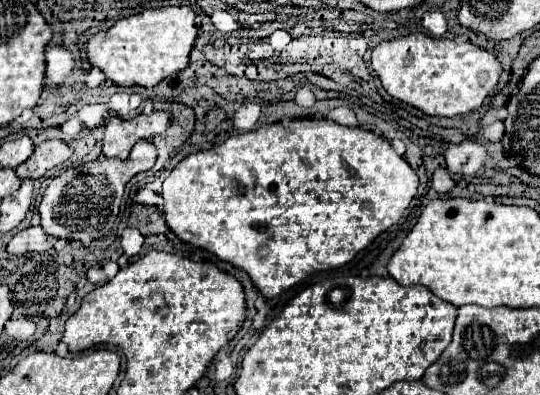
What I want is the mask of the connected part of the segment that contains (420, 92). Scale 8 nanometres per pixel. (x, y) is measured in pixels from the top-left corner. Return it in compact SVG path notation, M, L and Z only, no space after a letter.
M413 33L391 41L381 41L371 55L371 67L381 79L385 91L431 117L455 117L475 111L497 87L503 71L495 53L485 51L471 41L455 43L447 37L429 37Z

